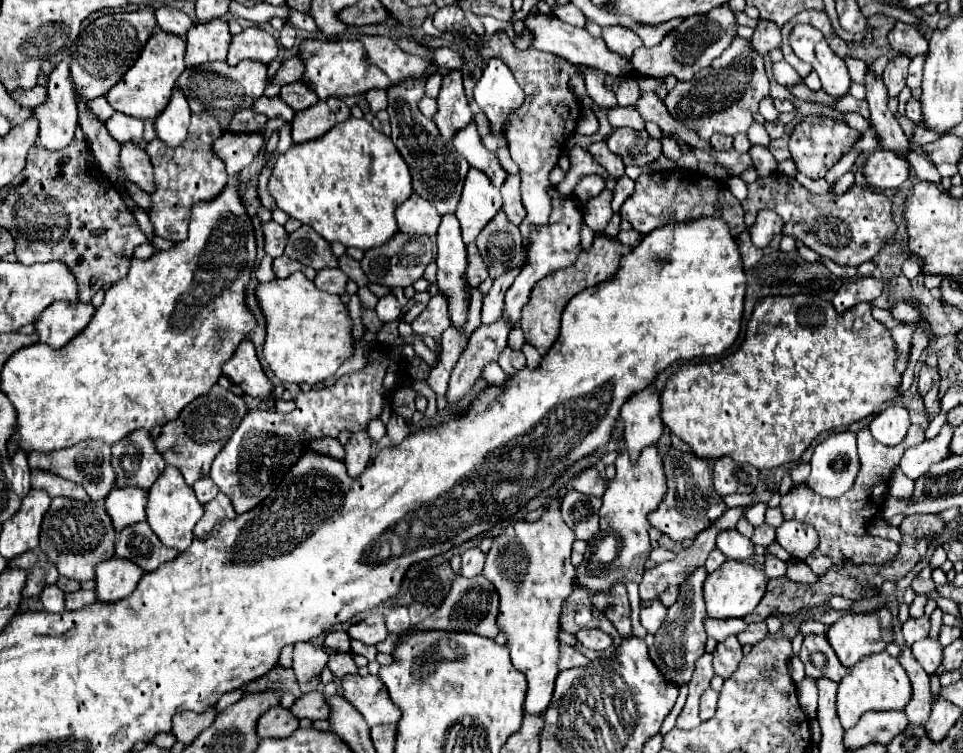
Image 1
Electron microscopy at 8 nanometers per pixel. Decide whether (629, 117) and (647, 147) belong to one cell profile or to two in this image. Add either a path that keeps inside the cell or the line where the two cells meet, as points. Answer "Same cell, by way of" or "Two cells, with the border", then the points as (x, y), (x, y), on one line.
Two cells, with the border (614, 129), (623, 127), (628, 127), (639, 131), (645, 129)

